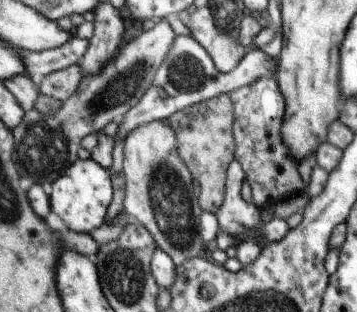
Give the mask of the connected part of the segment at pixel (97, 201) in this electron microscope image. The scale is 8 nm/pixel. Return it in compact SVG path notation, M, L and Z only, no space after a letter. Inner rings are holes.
M91 157L85 160L78 158L57 180L52 182L50 206L67 228L90 234L92 230L106 222L113 198L114 185L111 169L103 168Z

